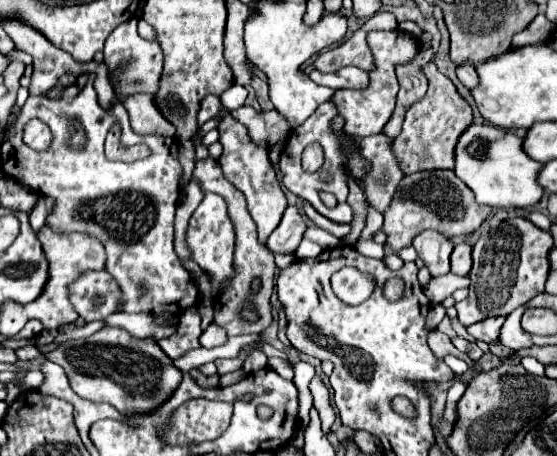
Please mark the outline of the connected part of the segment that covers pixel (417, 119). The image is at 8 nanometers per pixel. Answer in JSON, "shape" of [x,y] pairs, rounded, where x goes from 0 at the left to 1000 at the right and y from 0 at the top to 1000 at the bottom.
{"shape":[[[777,136],[763,145],[763,162],[770,175],[770,197],[749,230],[740,230],[731,241],[724,285],[706,307],[706,338],[724,382],[741,382],[752,373],[810,373],[817,360],[813,325],[820,316],[820,303],[849,263],[842,228],[820,206],[813,180],[792,162]]]}

